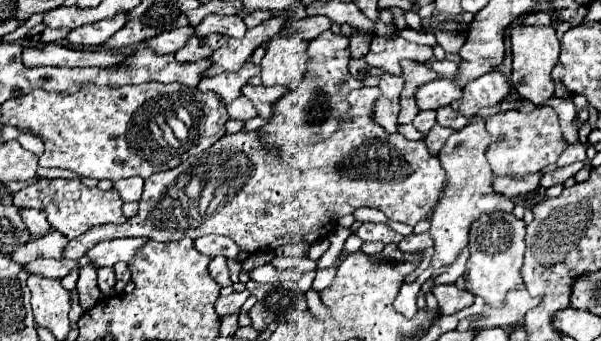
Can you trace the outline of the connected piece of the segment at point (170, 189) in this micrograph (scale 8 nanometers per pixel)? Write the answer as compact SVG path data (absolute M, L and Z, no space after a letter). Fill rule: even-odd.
M367 86L349 92L347 102L351 104L351 110L345 114L341 128L329 140L313 142L293 156L265 156L265 152L257 148L257 132L241 130L237 134L227 134L219 138L211 148L201 152L201 156L193 156L173 170L153 174L151 178L147 178L137 216L129 218L121 226L103 224L87 230L85 234L77 236L65 246L63 258L79 260L81 256L87 254L87 250L91 250L101 240L125 236L147 236L157 242L171 242L181 240L183 236L195 240L205 234L225 234L233 238L241 250L247 250L247 253L263 252L273 250L281 244L293 244L293 236L305 238L307 234L311 234L311 242L315 242L317 238L327 236L333 230L337 218L351 214L359 206L381 208L389 220L415 226L419 220L427 218L435 208L439 192L445 184L445 170L439 164L439 160L429 154L423 140L411 142L403 138L399 132L389 134L379 124L371 122L371 106L379 94L381 92L377 92L377 88ZM183 184L205 184L205 188L199 198L193 198L183 196Z

